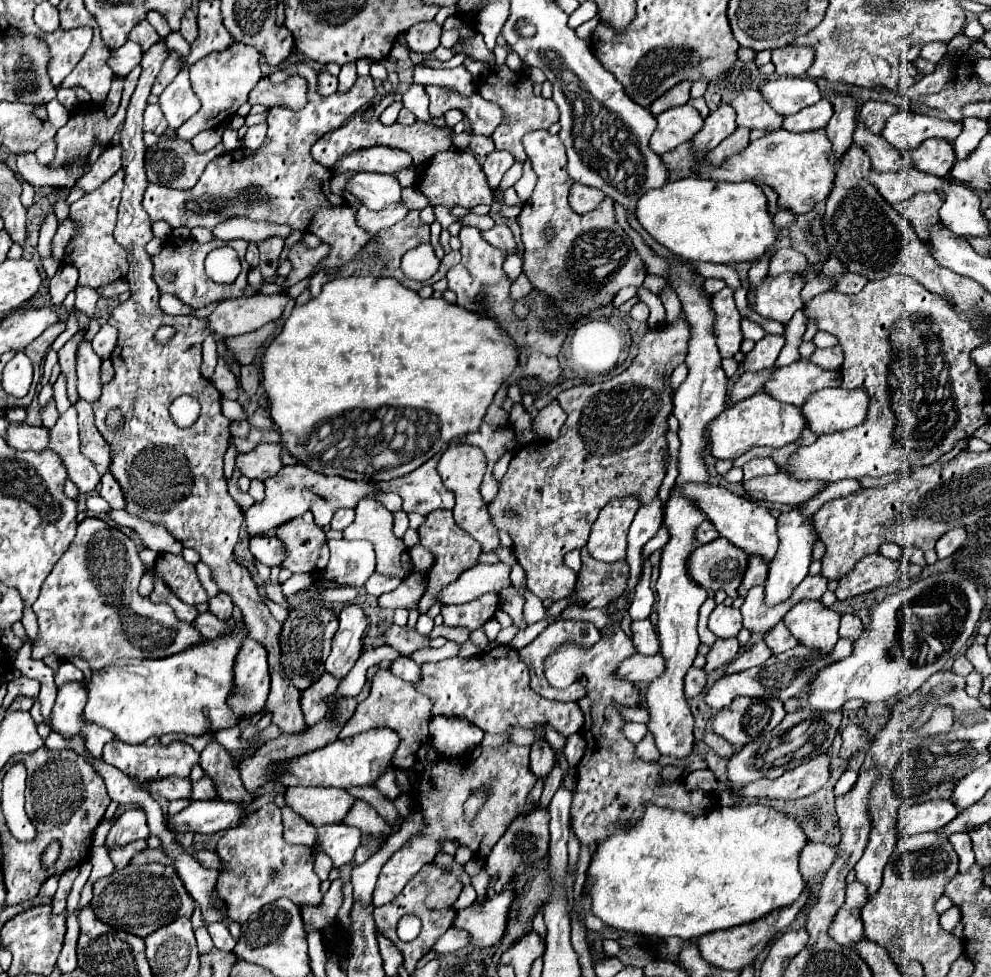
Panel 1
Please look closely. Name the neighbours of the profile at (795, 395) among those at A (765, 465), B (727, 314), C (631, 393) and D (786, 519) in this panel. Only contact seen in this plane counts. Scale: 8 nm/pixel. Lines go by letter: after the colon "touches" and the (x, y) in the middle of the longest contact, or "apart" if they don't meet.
A: apart
B: apart
C: apart
D: apart

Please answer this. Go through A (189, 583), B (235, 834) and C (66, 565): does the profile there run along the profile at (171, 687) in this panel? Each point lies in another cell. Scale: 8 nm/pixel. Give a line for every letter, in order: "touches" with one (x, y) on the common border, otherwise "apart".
A: apart
B: apart
C: touches (149, 657)

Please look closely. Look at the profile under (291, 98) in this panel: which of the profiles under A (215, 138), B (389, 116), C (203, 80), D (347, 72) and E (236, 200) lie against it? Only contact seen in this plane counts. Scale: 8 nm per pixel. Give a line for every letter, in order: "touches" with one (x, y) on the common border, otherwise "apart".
A: apart
B: apart
C: touches (252, 88)
D: apart
E: touches (282, 81)

